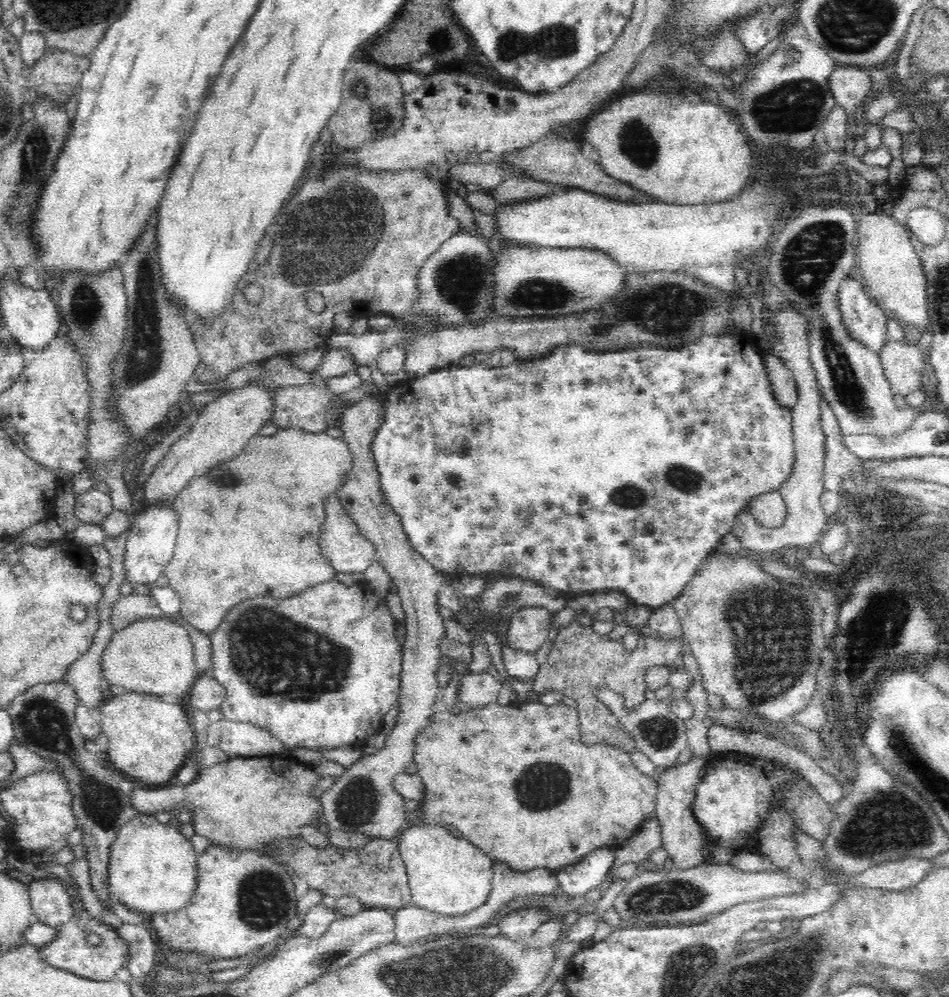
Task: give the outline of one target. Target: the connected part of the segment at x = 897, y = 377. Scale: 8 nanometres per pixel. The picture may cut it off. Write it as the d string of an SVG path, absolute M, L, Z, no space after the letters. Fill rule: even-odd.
M886 340L879 350L880 365L893 396L906 396L916 390L922 390L926 353L922 347L901 341Z

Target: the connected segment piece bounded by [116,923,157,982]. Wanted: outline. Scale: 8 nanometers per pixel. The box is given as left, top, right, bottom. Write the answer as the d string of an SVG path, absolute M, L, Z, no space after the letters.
M140 924L120 925L116 931L130 945L128 972L132 980L142 981L154 966L156 945L155 937L148 927Z

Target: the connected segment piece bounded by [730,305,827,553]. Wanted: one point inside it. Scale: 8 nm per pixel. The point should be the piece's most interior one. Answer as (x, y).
(805, 522)

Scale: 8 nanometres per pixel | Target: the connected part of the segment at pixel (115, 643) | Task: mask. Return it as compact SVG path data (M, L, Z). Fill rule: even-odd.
M170 617L140 620L112 634L100 657L105 695L148 694L168 704L183 703L192 683L200 676L194 670L192 643L188 633Z

